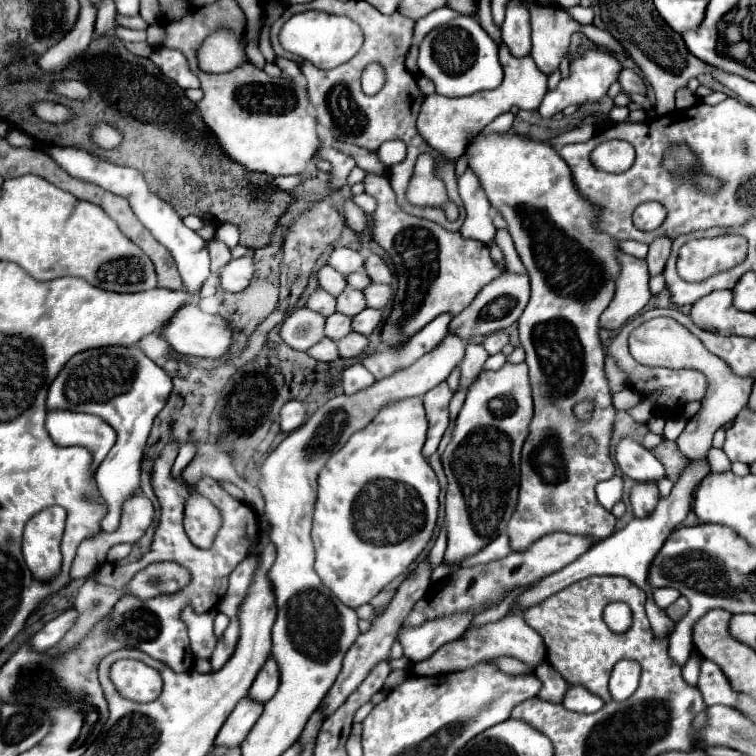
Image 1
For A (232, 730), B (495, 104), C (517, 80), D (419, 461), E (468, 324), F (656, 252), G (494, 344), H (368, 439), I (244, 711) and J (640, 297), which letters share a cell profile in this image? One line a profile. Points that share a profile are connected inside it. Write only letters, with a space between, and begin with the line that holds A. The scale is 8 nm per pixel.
A I
B C
D H
E
F
G
J

